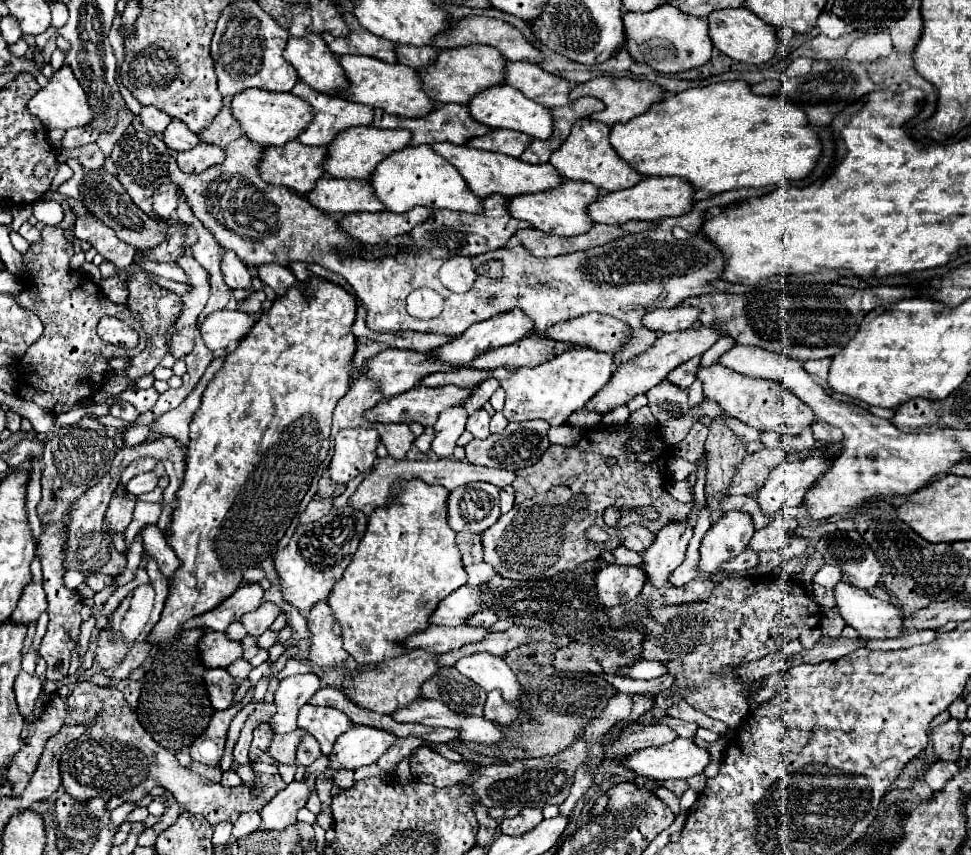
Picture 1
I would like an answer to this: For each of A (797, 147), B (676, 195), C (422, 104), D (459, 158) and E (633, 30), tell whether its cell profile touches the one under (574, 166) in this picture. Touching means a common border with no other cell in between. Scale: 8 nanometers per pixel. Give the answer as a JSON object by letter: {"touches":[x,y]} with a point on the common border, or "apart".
{"A":{"touches":[620,157]},"B":{"touches":[622,188]},"C":"apart","D":{"touches":[555,170]},"E":"apart"}

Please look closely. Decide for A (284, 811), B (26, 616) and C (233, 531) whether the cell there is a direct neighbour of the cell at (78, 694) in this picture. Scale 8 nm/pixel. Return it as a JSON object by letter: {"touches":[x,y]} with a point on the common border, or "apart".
{"A":{"touches":[272,797]},"B":"apart","C":{"touches":[149,734]}}

